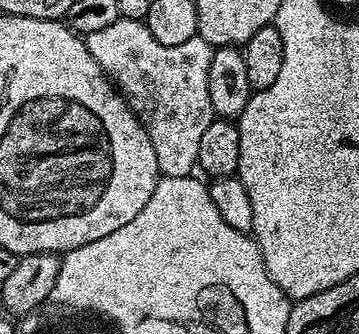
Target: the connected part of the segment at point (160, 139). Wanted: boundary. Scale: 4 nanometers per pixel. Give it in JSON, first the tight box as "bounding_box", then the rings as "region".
{"bounding_box":[86,18,214,178],"region":[[[121,18],[114,24],[101,28],[98,32],[86,35],[88,51],[104,73],[112,79],[117,90],[124,95],[136,119],[146,128],[150,140],[154,144],[154,156],[158,156],[158,168],[166,178],[189,176],[197,169],[198,147],[206,128],[214,121],[209,97],[209,71],[214,47],[199,36],[186,40],[186,44],[158,44],[154,36],[150,36],[150,28],[143,22]]]}

